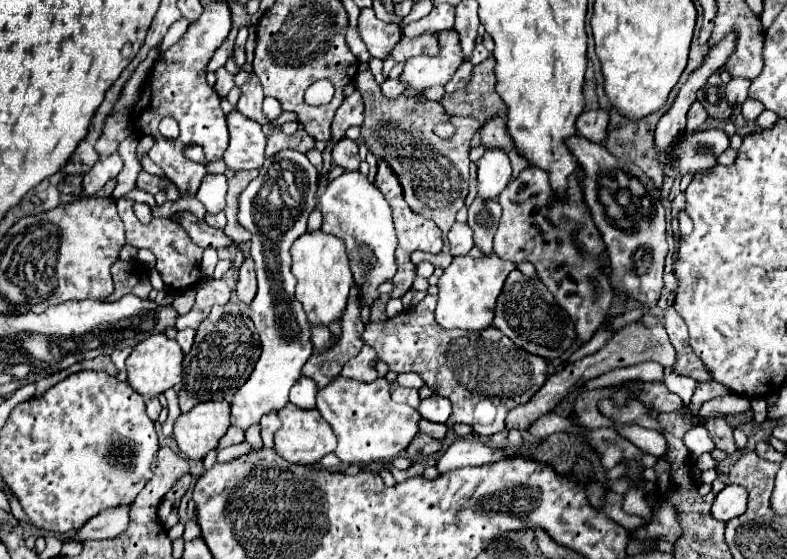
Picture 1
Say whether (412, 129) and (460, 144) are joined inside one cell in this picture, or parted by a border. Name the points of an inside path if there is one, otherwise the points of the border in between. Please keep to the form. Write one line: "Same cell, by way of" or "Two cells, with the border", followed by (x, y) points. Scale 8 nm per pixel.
Same cell, by way of (439, 146)

